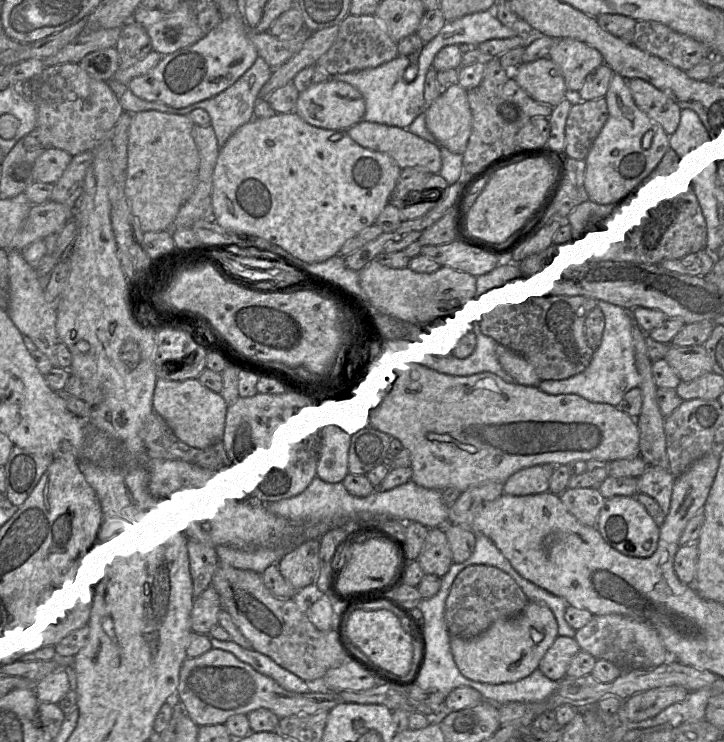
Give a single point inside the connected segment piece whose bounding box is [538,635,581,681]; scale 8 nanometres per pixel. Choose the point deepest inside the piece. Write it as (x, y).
(554, 664)

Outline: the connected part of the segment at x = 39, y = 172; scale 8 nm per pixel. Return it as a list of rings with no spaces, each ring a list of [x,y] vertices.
[[[48,147],[35,161],[33,178],[36,182],[56,183],[73,156],[62,149]]]

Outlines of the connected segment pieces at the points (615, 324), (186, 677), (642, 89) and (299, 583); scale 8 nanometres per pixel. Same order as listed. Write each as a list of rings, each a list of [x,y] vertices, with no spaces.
[[[596,299],[596,304],[604,315],[605,324],[600,344],[593,348],[588,366],[583,372],[567,379],[542,380],[538,388],[551,395],[577,394],[591,402],[607,403],[618,407],[624,395],[640,384],[632,337],[633,317],[631,311],[605,300]]]
[[[211,647],[203,654],[186,657],[183,661],[176,697],[193,722],[202,726],[224,724],[232,715],[248,714],[259,708],[266,708],[279,718],[329,711],[343,702],[338,692],[315,688],[313,685],[311,690],[304,693],[286,690],[272,678],[240,661],[232,653]]]
[[[641,79],[628,80],[632,97],[652,121],[658,123],[667,135],[672,136],[681,122],[681,109],[663,92]]]
[[[319,540],[303,542],[285,554],[277,567],[295,590],[315,583],[319,572]]]

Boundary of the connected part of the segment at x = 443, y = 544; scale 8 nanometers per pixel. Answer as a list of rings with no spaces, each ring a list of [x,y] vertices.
[[[444,527],[429,528],[417,561],[425,574],[441,578],[448,572],[453,559]]]

